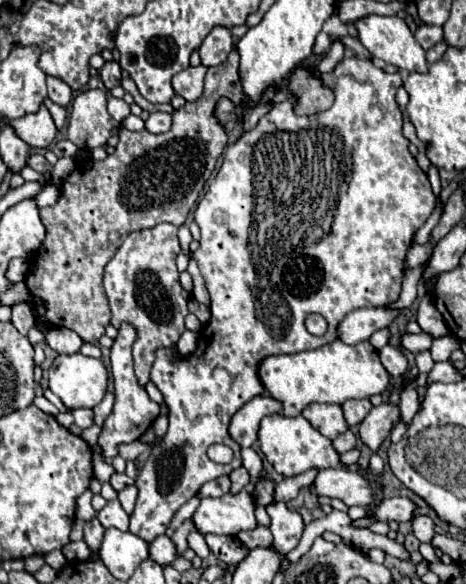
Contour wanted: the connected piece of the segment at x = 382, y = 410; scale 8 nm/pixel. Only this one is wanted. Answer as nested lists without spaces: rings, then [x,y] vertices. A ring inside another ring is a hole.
[[[383,402],[381,406],[373,408],[365,420],[359,426],[359,438],[373,450],[377,452],[377,448],[381,446],[381,442],[387,438],[387,434],[391,432],[391,428],[397,424],[397,420],[401,418],[401,410],[399,404],[389,404]]]

